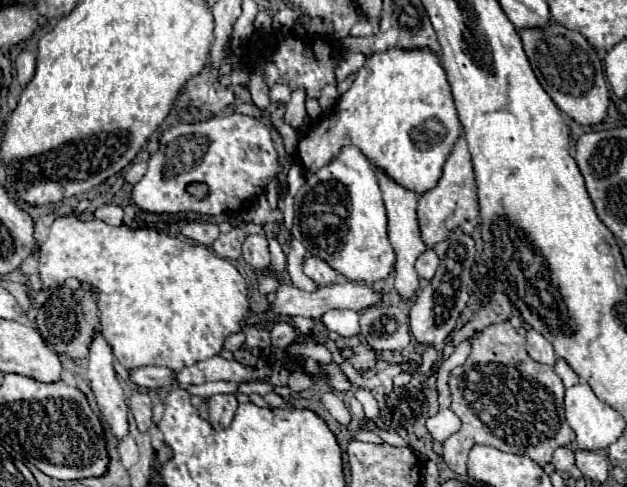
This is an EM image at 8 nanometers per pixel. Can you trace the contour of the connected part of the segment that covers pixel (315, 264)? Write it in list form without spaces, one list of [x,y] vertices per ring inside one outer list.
[[[311,255],[311,257],[305,257],[303,261],[303,273],[307,277],[311,277],[315,283],[319,283],[321,287],[325,285],[331,285],[337,281],[337,271],[333,267],[329,267],[327,263],[323,263],[323,259]]]

